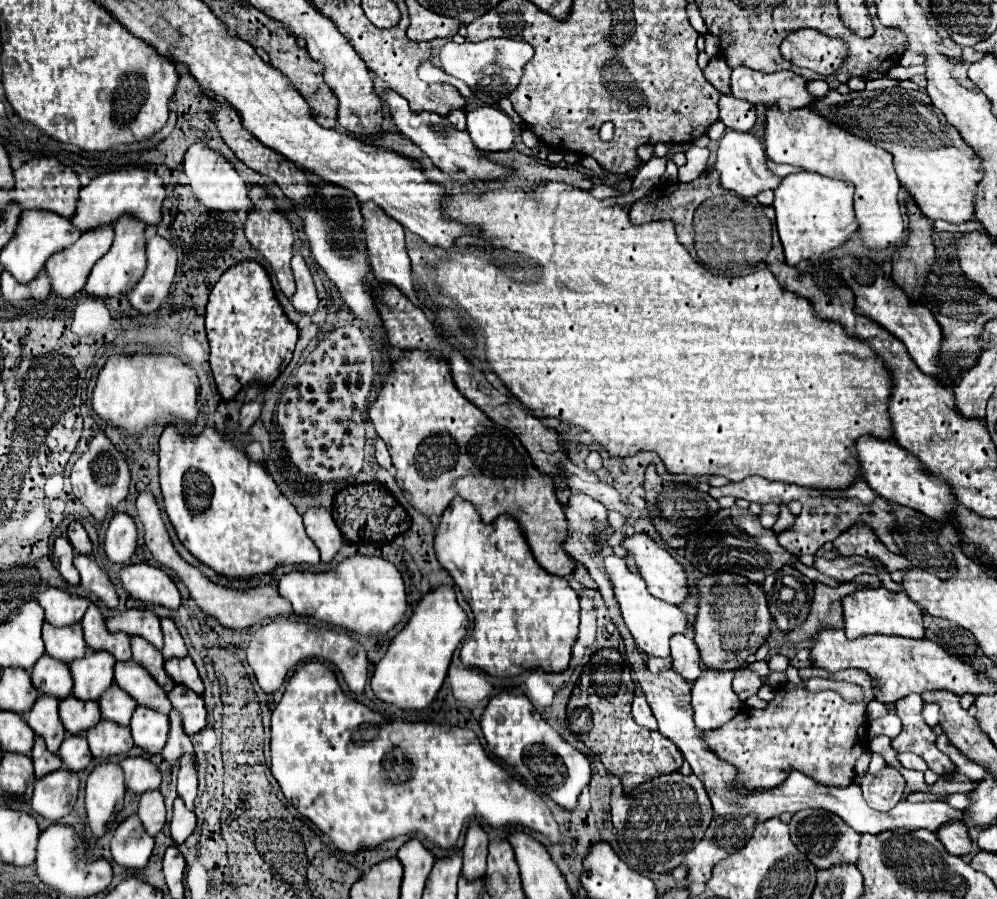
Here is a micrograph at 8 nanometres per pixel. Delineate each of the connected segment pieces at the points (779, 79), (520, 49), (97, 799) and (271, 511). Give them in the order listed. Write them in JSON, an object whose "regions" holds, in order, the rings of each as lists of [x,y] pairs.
{"regions":[[[[737,66],[731,74],[731,90],[735,98],[749,100],[751,104],[763,102],[767,108],[779,104],[781,112],[805,108],[817,100],[807,92],[807,78],[795,72],[761,74],[745,66]]],[[[489,38],[483,42],[463,42],[463,44],[449,40],[439,50],[443,70],[463,80],[473,90],[475,98],[479,98],[489,106],[497,106],[501,98],[507,98],[517,88],[523,76],[523,68],[533,58],[533,54],[535,52],[527,42],[509,38]]],[[[101,762],[87,778],[87,820],[97,838],[107,832],[107,824],[123,806],[125,778],[119,764]]],[[[167,424],[159,438],[159,476],[165,496],[165,510],[185,548],[227,578],[251,578],[275,570],[277,566],[317,566],[319,552],[309,540],[303,518],[281,494],[265,466],[249,460],[241,446],[233,446],[223,432],[205,428],[201,434],[185,438],[173,424]]]]}

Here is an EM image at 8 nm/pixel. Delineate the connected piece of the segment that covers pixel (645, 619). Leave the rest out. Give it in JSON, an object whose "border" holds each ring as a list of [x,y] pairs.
{"border":[[[615,554],[605,558],[605,568],[609,578],[613,580],[613,590],[615,590],[615,598],[621,606],[621,614],[623,620],[627,624],[627,628],[631,630],[635,644],[639,650],[643,650],[649,656],[659,656],[659,658],[667,658],[669,652],[669,640],[675,634],[685,634],[687,632],[687,616],[677,608],[671,606],[663,600],[655,600],[647,588],[645,588],[645,580],[639,572],[631,572],[625,558],[619,558]]]}

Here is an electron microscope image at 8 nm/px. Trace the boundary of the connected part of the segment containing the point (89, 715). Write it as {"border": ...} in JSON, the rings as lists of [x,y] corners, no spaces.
{"border":[[[71,694],[65,700],[61,700],[59,716],[69,734],[85,734],[91,726],[95,726],[101,720],[101,710],[97,702],[89,700],[89,704],[85,704],[83,700],[77,700]]]}

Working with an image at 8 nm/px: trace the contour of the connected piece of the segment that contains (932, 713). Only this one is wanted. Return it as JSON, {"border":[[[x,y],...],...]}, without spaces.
{"border":[[[924,703],[922,716],[927,725],[934,727],[940,723],[939,720],[939,706],[936,704]]]}

